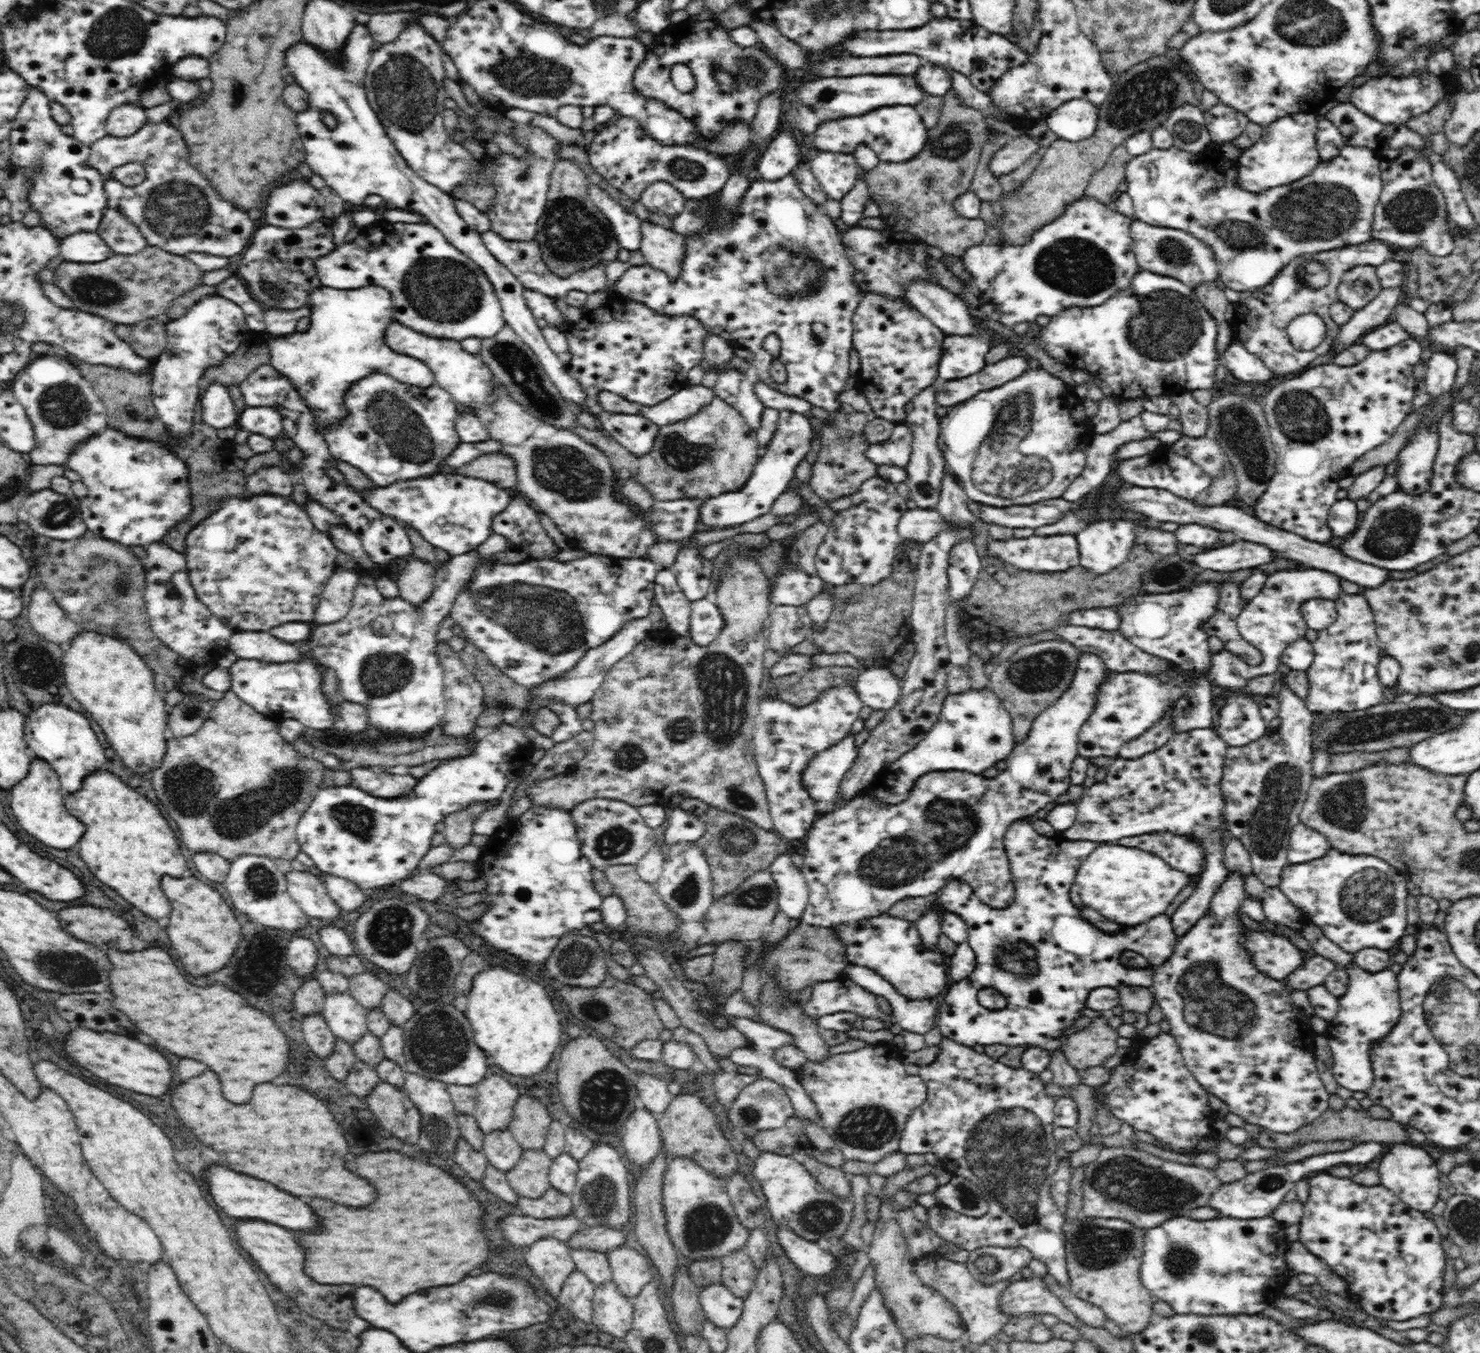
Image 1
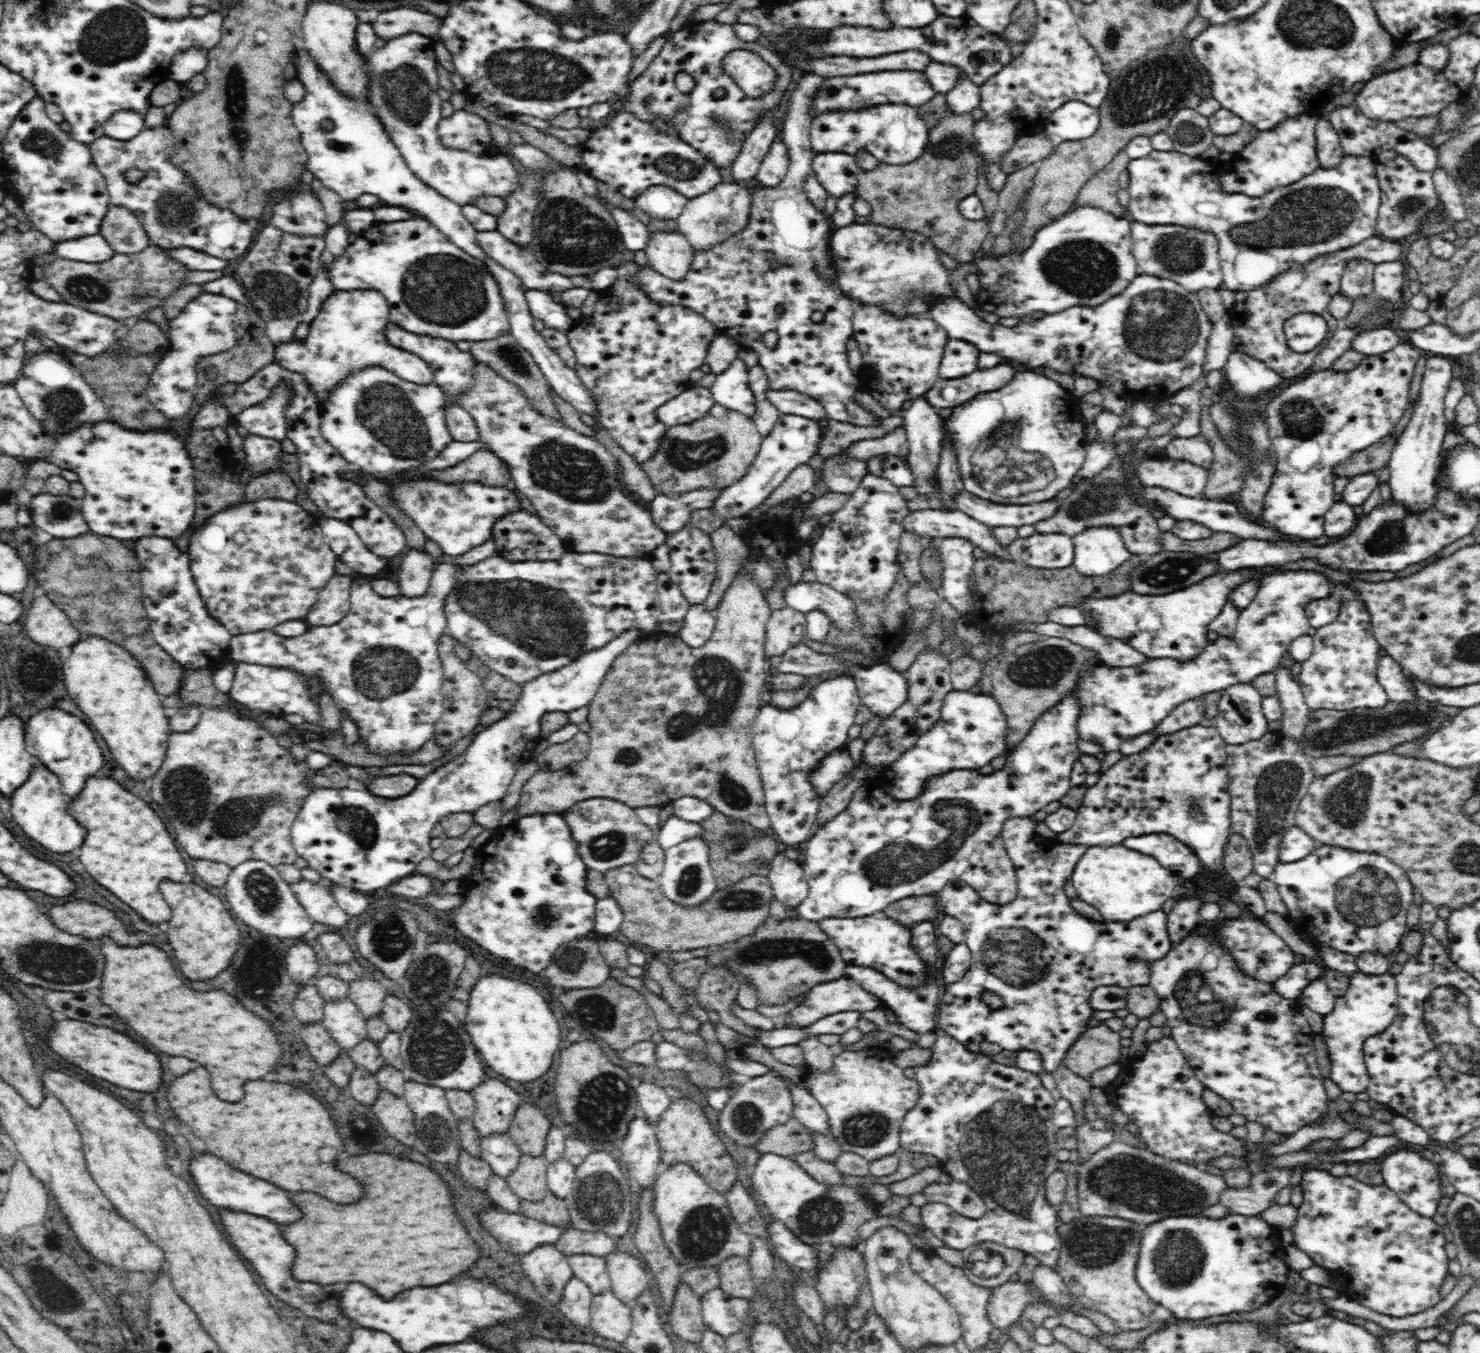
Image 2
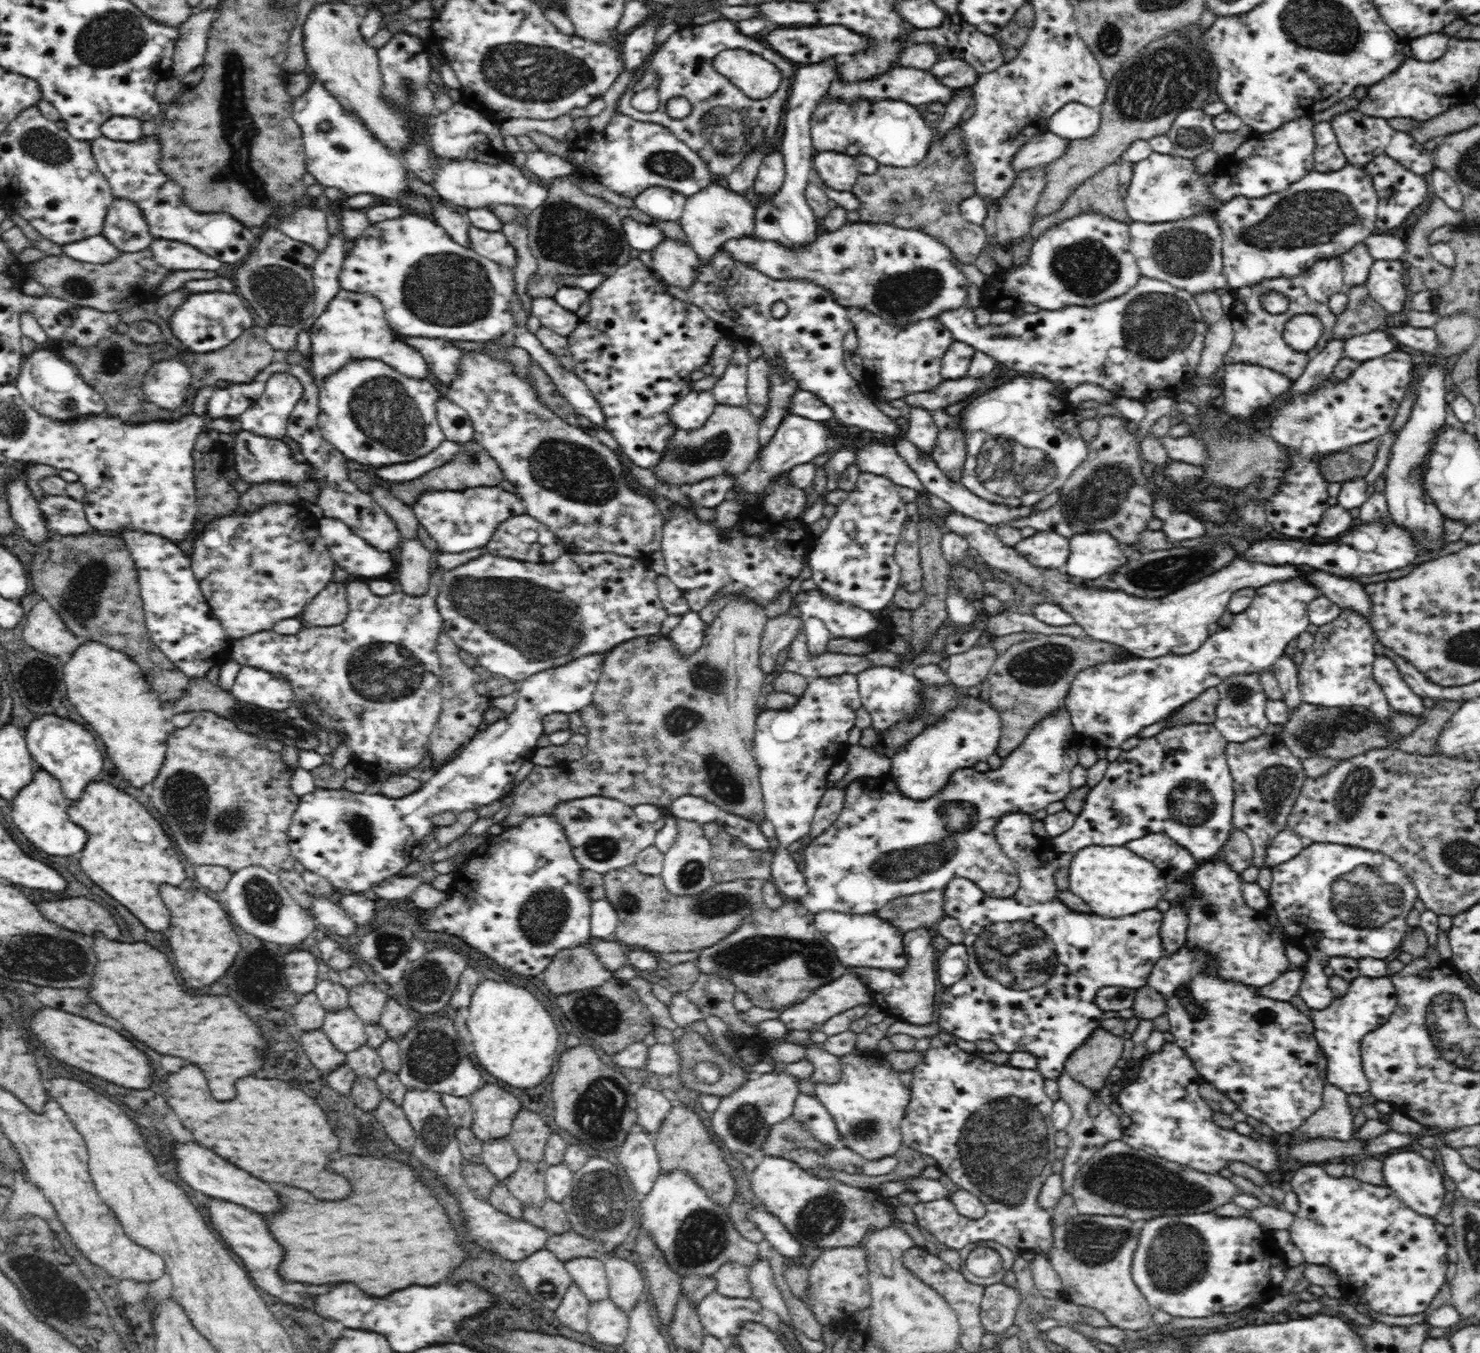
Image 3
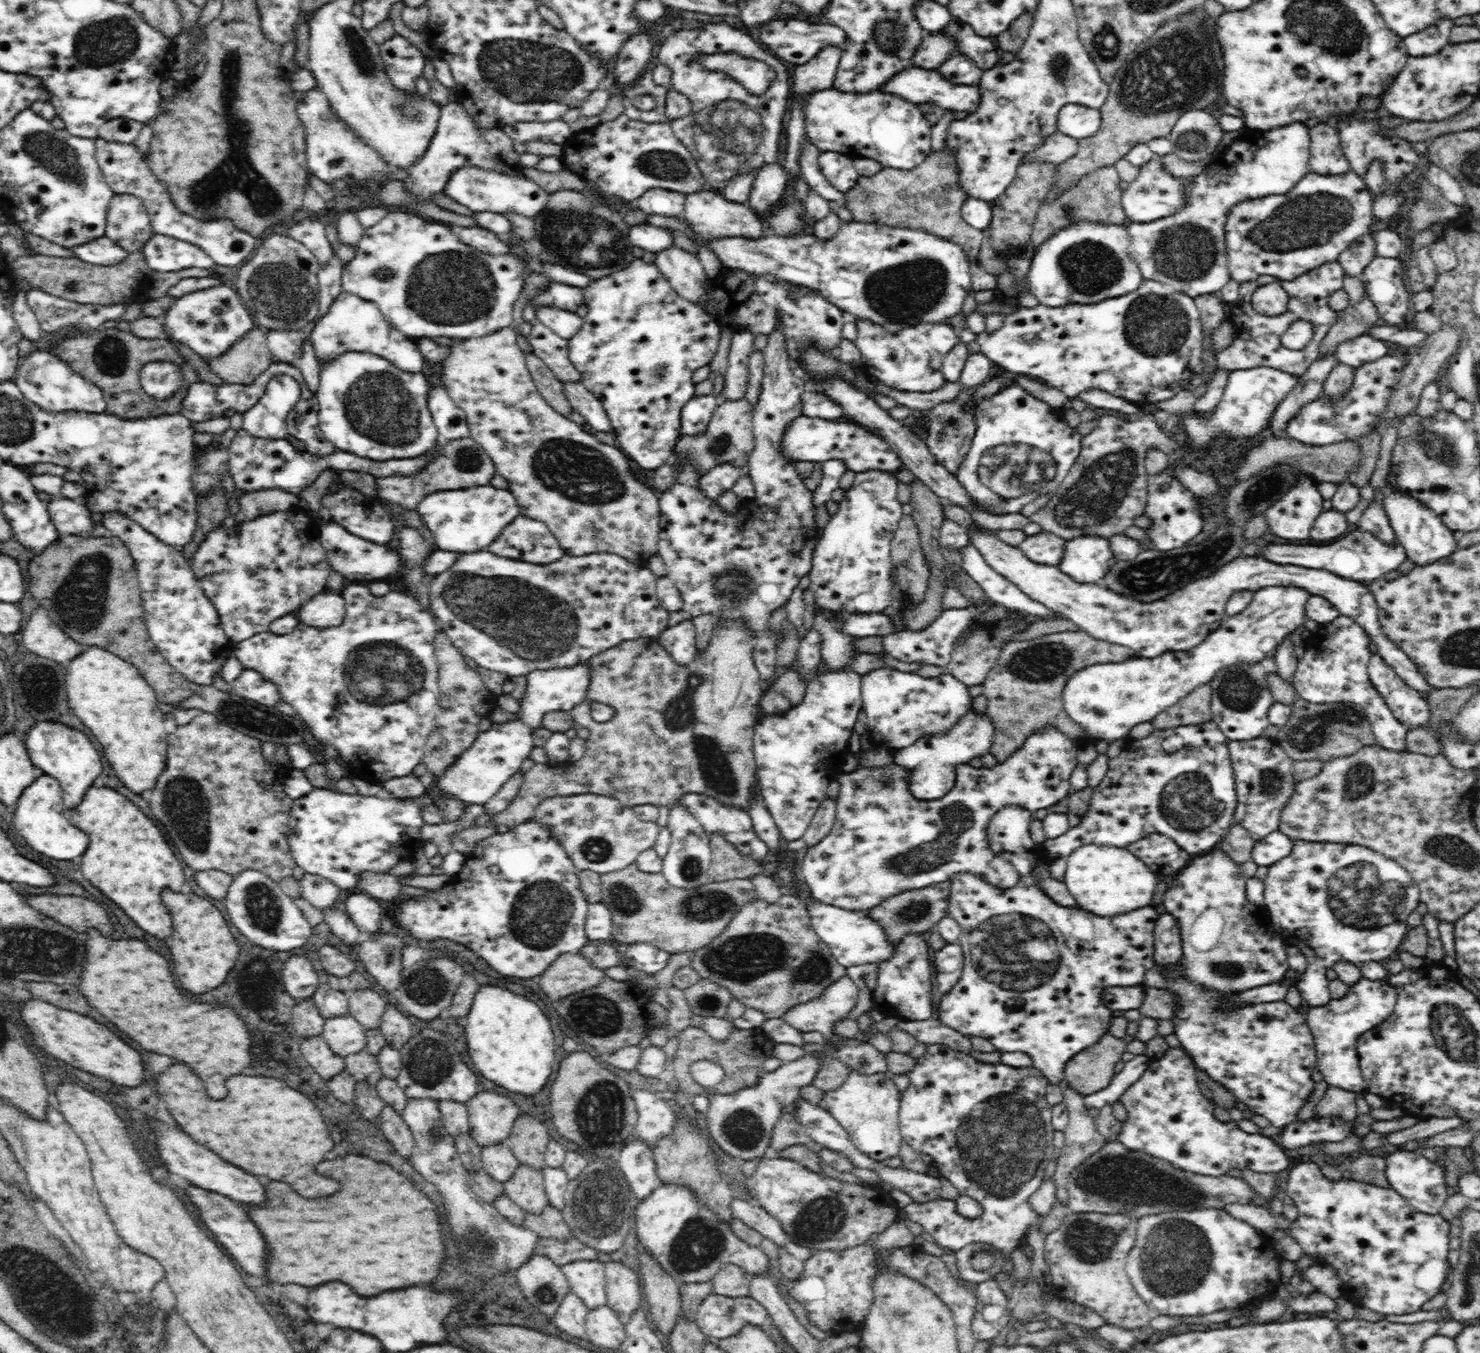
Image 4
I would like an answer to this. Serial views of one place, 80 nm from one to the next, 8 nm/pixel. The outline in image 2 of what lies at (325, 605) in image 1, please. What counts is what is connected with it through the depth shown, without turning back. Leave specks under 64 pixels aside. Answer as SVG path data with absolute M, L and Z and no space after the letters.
M334 576L331 578L319 592L317 601L311 606L304 620L312 627L330 626L340 622L350 612L350 600L348 600L350 584L352 584L350 576Z

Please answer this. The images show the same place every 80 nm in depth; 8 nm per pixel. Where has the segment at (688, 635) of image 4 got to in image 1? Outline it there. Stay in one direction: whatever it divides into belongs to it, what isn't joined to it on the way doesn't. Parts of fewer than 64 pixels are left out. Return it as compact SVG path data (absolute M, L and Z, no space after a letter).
M712 597L691 604L690 626L688 638L698 646L708 646L718 638L724 619Z

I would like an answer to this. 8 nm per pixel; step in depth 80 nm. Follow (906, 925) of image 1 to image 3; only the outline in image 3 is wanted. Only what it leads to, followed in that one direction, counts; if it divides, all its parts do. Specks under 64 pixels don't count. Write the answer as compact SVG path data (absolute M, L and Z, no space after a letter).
M832 910L817 912L814 924L822 936L834 947L839 961L847 967L884 968L904 971L907 954L904 950L903 934L887 920L876 914L846 914Z

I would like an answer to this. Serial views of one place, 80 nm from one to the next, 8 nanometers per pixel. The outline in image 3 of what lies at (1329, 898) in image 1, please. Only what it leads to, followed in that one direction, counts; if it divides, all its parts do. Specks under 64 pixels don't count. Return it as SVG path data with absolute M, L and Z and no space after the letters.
M1309 842L1294 858L1271 867L1269 906L1276 912L1285 933L1291 936L1291 944L1307 954L1307 962L1302 968L1304 979L1298 992L1306 1005L1312 1010L1326 1010L1336 999L1329 988L1330 979L1324 973L1330 958L1385 959L1394 954L1411 930L1406 918L1418 898L1414 883L1398 862L1362 847Z

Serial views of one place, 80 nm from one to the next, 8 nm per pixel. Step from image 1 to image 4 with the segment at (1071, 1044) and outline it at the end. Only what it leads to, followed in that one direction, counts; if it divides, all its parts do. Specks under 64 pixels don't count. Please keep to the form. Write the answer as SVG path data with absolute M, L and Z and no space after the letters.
M1108 1032L1093 1046L1076 1054L1067 1064L1063 1078L1072 1090L1084 1096L1095 1093L1110 1084L1114 1078L1114 1066L1127 1052L1126 1042Z

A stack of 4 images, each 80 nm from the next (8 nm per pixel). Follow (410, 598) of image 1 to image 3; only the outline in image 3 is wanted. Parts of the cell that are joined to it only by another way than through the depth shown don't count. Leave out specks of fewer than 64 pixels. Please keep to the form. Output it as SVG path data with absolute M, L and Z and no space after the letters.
M418 537L403 539L400 546L400 586L410 596L424 596L430 588L435 555Z

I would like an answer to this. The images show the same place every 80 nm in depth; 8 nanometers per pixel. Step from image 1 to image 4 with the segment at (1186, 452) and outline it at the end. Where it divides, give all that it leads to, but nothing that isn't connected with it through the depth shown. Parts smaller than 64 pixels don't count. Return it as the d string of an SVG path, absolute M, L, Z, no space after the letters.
M1105 412L1102 413L1100 418L1098 419L1096 427L1092 430L1092 432L1082 437L1081 451L1078 455L1077 461L1073 464L1070 472L1066 474L1064 480L1062 480L1060 486L1058 487L1058 490L1056 490L1056 494L1051 495L1048 503L1030 518L1030 520L1033 521L1032 523L1040 525L1042 527L1042 531L1054 534L1064 539L1064 541L1084 536L1096 536L1106 538L1108 540L1112 537L1124 536L1126 534L1126 528L1132 528L1132 526L1136 526L1136 517L1146 515L1146 504L1148 504L1147 480L1149 475L1146 473L1146 469L1144 468L1144 466L1146 466L1146 452L1148 452L1150 448L1155 448L1156 450L1160 450L1160 452L1164 452L1170 458L1173 455L1176 456L1176 452L1185 452L1185 450L1183 450L1183 445L1180 446L1180 444L1178 443L1179 437L1176 436L1175 438L1173 438L1173 435L1164 431L1156 423L1153 415L1154 413L1155 412L1141 414L1141 418L1136 421L1125 421L1124 419L1114 417L1114 415L1108 415Z

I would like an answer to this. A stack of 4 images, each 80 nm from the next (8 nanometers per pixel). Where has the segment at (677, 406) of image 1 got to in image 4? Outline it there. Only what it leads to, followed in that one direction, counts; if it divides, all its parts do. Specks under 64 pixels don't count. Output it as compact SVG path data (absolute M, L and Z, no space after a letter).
M694 394L680 412L681 434L686 436L703 435L720 401L713 394L708 396Z

